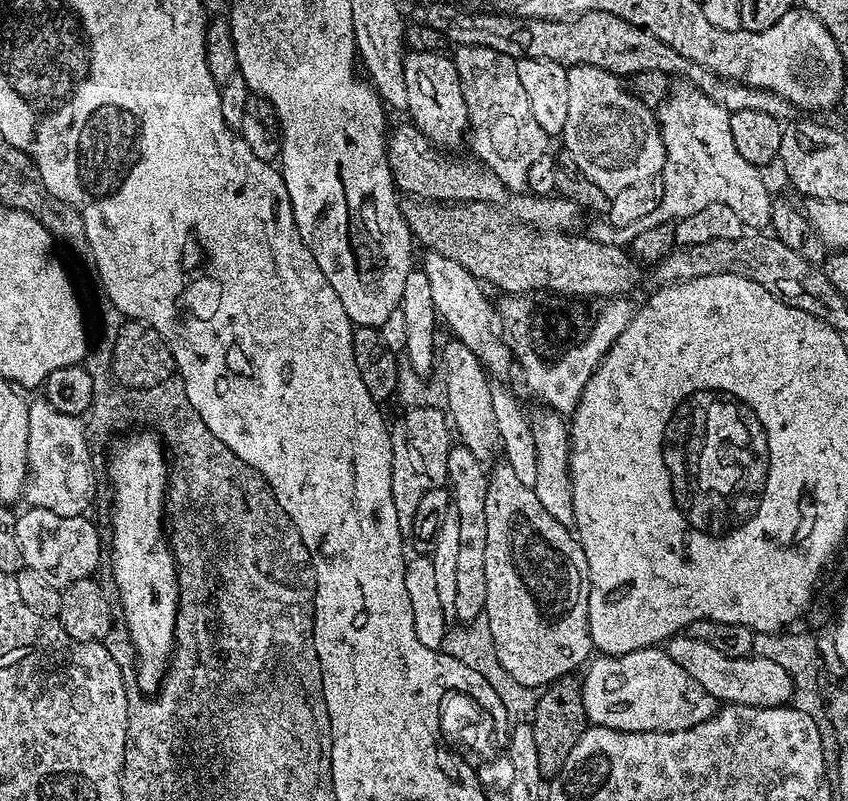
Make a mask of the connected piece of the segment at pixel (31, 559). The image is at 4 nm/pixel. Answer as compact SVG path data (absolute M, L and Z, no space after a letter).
M24 509L17 515L15 534L25 567L41 575L50 586L63 590L75 581L89 579L100 562L100 536L87 515L28 516Z

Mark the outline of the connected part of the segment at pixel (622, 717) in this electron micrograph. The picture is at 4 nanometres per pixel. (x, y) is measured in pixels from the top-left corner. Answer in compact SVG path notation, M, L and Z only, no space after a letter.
M660 646L621 656L597 655L583 672L582 706L589 725L597 728L619 732L673 732L686 730L718 710L715 698L702 690L702 686Z

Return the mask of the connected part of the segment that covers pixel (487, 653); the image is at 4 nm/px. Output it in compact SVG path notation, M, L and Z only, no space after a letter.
M482 615L467 622L453 623L444 633L439 651L445 656L454 658L462 666L470 666L474 674L478 674L481 680L487 682L488 688L494 690L494 694L498 694L502 710L506 710L509 725L527 724L534 718L541 689L522 686L522 682L517 682L508 673L506 666L498 662L498 650L494 650L494 634L490 634L487 616Z

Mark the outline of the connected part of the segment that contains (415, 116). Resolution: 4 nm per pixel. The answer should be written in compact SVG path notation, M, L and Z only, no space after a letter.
M409 51L404 58L404 77L406 78L406 109L411 123L418 131L441 150L452 150L465 143L466 129L469 127L467 106L464 101L463 86L453 64L451 55L442 56L439 51Z

